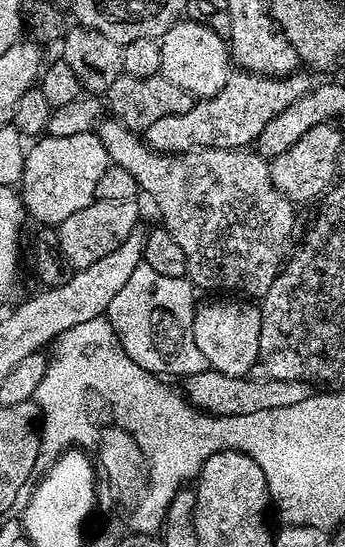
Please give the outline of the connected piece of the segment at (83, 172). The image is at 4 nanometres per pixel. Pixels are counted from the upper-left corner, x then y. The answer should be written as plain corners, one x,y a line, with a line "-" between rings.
96,132
84,133
83,135
63,135
62,137
50,137
42,135
28,146
25,155
25,166
19,186
19,196
26,214
29,213
41,227
56,227
63,223
63,219
68,219
70,215
75,215
75,211
83,211
95,200
95,186
99,183
103,171
111,164
107,151
103,149
103,144
97,138

